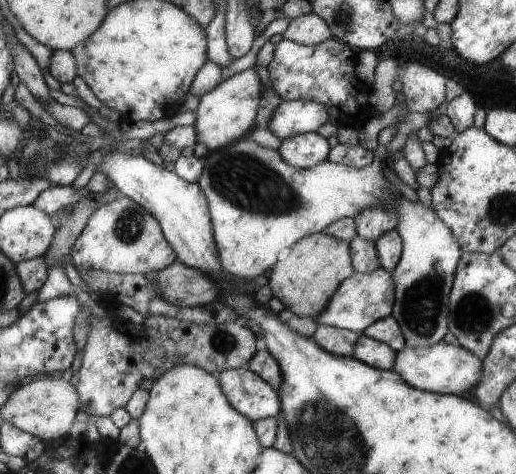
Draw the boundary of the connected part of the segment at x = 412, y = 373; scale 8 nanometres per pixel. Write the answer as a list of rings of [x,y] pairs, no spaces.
[[[439,342],[428,347],[406,347],[396,352],[392,368],[406,384],[420,391],[441,395],[460,395],[481,380],[482,362],[464,347]]]

